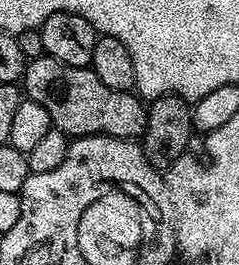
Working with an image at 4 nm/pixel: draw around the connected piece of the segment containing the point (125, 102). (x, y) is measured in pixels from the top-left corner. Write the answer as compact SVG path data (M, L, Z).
M46 56L30 59L23 67L21 90L30 101L41 104L45 112L49 112L51 125L62 134L84 138L86 134L104 134L114 138L142 139L143 130L147 127L147 106L132 91L108 88L90 68L61 64L61 60L53 60Z

